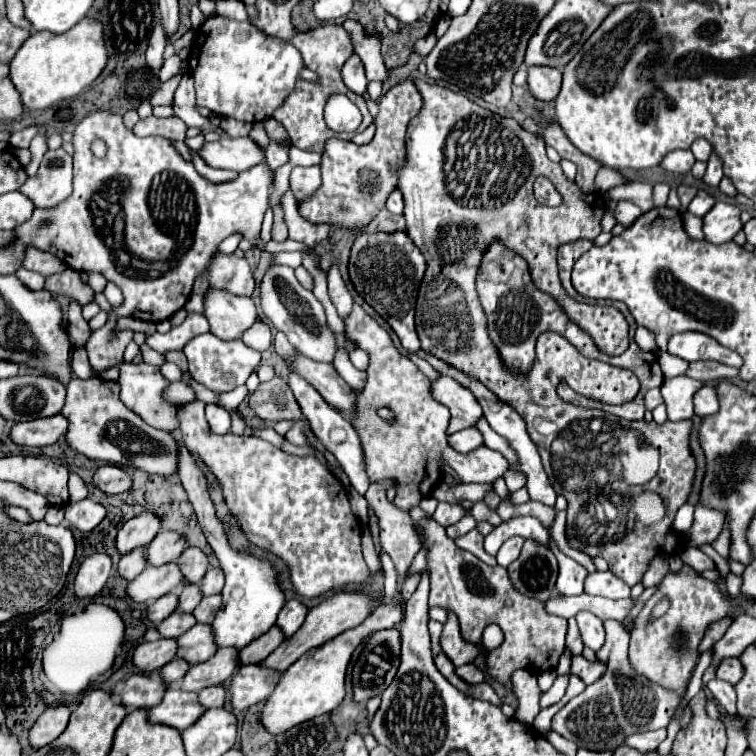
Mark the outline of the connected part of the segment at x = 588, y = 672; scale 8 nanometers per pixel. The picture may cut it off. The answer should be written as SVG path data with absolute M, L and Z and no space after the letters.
M583 656L571 658L571 674L579 676L585 684L593 684L595 680L599 680L605 674L605 670L607 670L605 664L593 664L593 662L585 660Z

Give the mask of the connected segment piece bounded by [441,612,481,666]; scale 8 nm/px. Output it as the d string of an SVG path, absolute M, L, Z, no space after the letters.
M447 612L447 622L445 622L445 628L441 634L441 648L455 666L469 664L473 658L477 658L481 654L481 650L477 650L477 646L465 642L461 638L459 622L453 612Z

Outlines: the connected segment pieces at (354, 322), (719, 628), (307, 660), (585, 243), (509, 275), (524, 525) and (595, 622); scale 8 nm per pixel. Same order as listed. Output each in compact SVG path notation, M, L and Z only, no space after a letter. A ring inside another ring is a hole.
M353 306L353 312L345 320L345 326L347 336L371 356L365 390L357 394L357 416L353 418L353 426L357 426L361 444L365 446L369 478L391 478L395 482L395 506L399 506L401 510L417 506L419 500L429 494L429 490L439 482L445 464L449 464L459 474L459 478L463 478L463 482L491 484L497 480L497 476L503 476L507 472L509 462L503 458L503 454L487 446L479 446L467 454L459 454L447 446L445 430L449 426L449 410L445 410L445 406L431 396L429 378L423 376L407 356L399 354L387 330L381 328L369 314L365 314L361 306ZM381 406L387 406L395 412L393 424L387 424L377 416L377 408Z
M721 618L721 620L709 624L707 630L705 630L705 634L703 634L703 640L699 644L699 654L703 654L705 650L709 650L713 646L713 642L717 642L725 634L725 630L727 630L729 624L731 624L731 618Z
M391 598L385 606L375 608L373 614L357 628L347 630L345 634L339 634L337 638L333 638L333 642L327 642L325 646L319 646L317 650L309 650L309 654L303 654L297 662L293 662L293 666L281 676L277 688L271 692L271 696L267 698L259 714L263 728L271 734L285 734L293 726L307 722L315 716L329 714L333 708L337 708L345 696L345 672L347 672L347 664L351 660L355 646L359 646L363 638L367 638L375 630L399 626L401 616L403 616L401 604Z
M577 240L577 242L563 244L557 251L561 284L563 284L563 288L567 290L567 294L569 294L573 300L577 300L577 302L583 302L583 296L577 294L577 290L575 290L573 284L571 284L571 268L573 268L573 264L579 260L579 256L585 254L591 246L593 246L593 240Z
M493 242L493 266L485 266L485 274L477 274L477 294L479 298L483 300L483 308L485 308L485 314L487 314L487 320L489 320L489 336L493 340L493 344L497 346L499 354L501 354L501 360L511 368L511 370L523 370L523 366L531 366L531 362L535 360L535 340L539 334L551 330L551 332L557 332L557 334L563 334L583 356L587 358L595 358L595 360L601 360L601 362L607 362L611 366L619 366L619 368L625 368L625 370L631 370L639 382L641 382L641 390L639 394L627 402L627 404L621 404L621 406L609 406L609 404L599 404L595 400L589 400L585 396L579 396L575 390L571 390L567 384L561 384L557 388L559 396L569 402L569 404L575 404L575 406L583 406L583 408L599 408L603 412L609 412L609 414L615 414L619 418L625 418L625 420L641 420L643 414L645 414L645 404L643 404L643 396L649 388L653 386L661 386L663 378L661 380L653 380L653 368L655 368L655 354L653 352L647 352L647 372L645 372L645 352L637 346L637 342L633 340L633 334L635 334L635 320L633 316L629 314L627 306L623 302L615 302L613 306L617 310L621 310L621 314L627 318L629 322L629 334L631 334L631 344L629 348L625 350L625 354L621 356L609 356L605 352L601 352L593 338L589 336L589 332L585 332L583 328L579 328L567 314L565 310L555 302L553 296L549 294L543 294L541 290L535 288L535 284L531 282L529 278L529 268L527 268L527 262L523 262L523 258L519 258L513 250L505 248L501 242Z
M517 516L517 518L511 518L507 522L501 522L501 544L511 536L533 538L537 542L549 544L549 534L547 534L545 526L533 516Z
M577 612L575 620L579 624L579 632L581 632L583 644L597 652L603 646L603 642L605 642L605 630L601 626L601 620L595 614L591 614L591 612Z

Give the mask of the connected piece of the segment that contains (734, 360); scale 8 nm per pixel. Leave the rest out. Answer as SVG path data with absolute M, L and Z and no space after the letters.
M683 332L671 336L667 352L677 354L677 358L683 358L687 362L715 360L733 368L741 368L743 364L743 358L737 352L721 346L717 340L699 332Z

